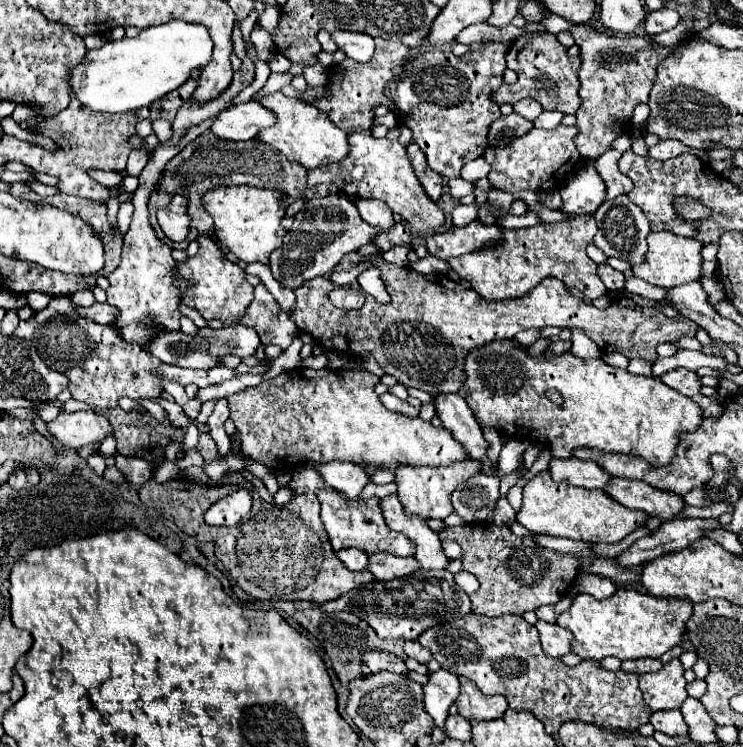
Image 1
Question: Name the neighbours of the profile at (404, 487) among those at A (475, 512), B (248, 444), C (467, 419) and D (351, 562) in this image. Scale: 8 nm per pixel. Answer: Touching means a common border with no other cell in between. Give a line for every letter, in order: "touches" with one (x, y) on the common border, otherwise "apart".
A: touches (457, 486)
B: touches (430, 466)
C: touches (477, 461)
D: apart

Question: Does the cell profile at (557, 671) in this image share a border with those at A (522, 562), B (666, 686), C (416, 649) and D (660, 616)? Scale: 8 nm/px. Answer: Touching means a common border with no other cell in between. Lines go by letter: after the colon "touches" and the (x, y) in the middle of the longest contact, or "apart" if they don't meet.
A: touches (496, 616)
B: touches (642, 695)
C: touches (425, 647)
D: touches (591, 659)

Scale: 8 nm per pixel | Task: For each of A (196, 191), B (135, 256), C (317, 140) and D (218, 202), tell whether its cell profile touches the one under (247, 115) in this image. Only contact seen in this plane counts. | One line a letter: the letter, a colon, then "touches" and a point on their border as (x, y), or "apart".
A: touches (231, 140)
B: touches (213, 122)
C: touches (272, 112)
D: apart

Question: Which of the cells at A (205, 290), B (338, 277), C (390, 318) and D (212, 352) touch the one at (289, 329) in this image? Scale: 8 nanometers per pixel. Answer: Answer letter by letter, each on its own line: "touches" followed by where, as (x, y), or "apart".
A: touches (248, 306)
B: apart
C: touches (294, 324)
D: touches (254, 328)

